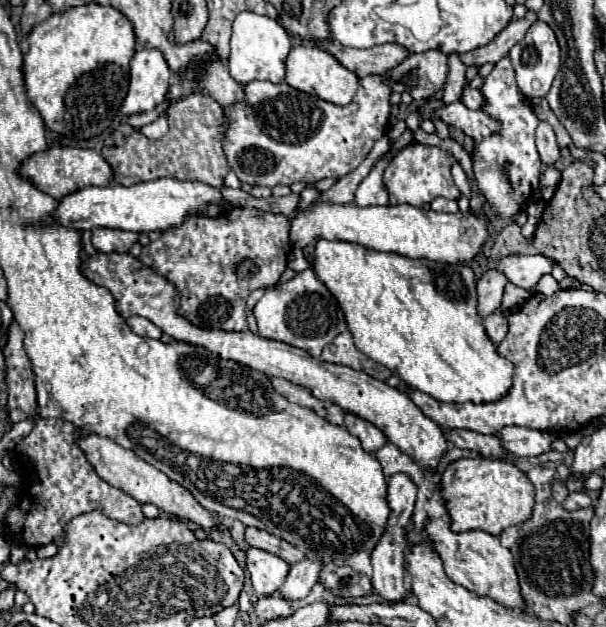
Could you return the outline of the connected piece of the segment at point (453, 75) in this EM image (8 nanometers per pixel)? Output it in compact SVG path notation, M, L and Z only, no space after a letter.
M458 53L448 55L448 75L442 97L445 104L460 100L464 87L469 84L465 75L466 69L467 67L460 61Z

